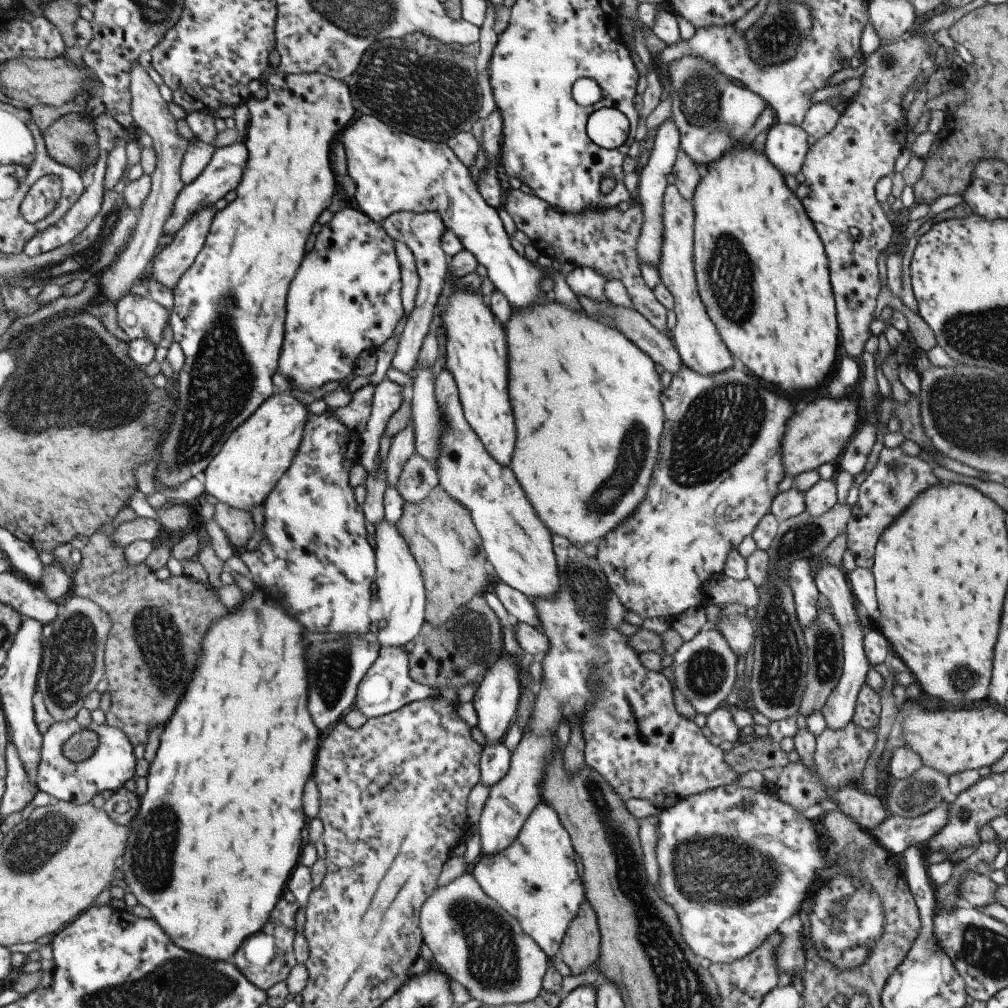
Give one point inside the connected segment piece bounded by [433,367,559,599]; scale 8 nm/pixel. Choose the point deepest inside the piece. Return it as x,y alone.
518,545

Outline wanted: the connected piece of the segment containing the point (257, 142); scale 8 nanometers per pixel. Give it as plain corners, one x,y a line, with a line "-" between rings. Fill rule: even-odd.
276,68
271,70
265,78
266,96
263,100
255,100
249,97
247,100
247,110
249,110
248,123
244,132
243,143
246,148
247,166
243,170
243,178
239,182
237,188
237,196
233,202
228,202
221,210
215,210
213,218
211,218
210,228
207,231
203,246
199,250
199,254
195,257
195,262
191,264
189,270
185,270
185,274
181,274
181,278
173,290
173,306
171,306
169,326
173,332
173,341
177,342
184,356
183,368
179,371
177,378
177,400
175,400
175,412
173,412
173,420
169,424
169,430
165,432
165,436
161,438
159,444
159,456
155,460
155,468
152,478
159,486
165,488
175,488
177,484
195,477
195,474
202,473
211,459
219,452
220,446
229,438
231,430
235,430
243,420
247,420
251,414
255,412
255,408
266,398
271,396
272,386
271,376
277,370
277,357
281,342
283,342
283,316
285,316
285,290
303,258
303,246
305,240
309,236
309,230
315,222
315,218
327,208
331,194
333,194
333,176
329,170
329,160
327,160
327,152
329,152
329,144
333,140
333,134
343,128
349,118
353,116
353,108
351,108
351,98
349,98
350,90
345,80
329,78
323,74
283,74

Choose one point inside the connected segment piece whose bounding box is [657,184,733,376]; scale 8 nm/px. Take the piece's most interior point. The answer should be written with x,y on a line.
696,340

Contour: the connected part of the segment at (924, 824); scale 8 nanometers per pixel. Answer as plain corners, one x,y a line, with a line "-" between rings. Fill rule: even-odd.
941,802
937,808
916,817
900,817
888,814
871,831
875,844
893,855
901,855
907,846
915,846
933,838
947,822
947,804

